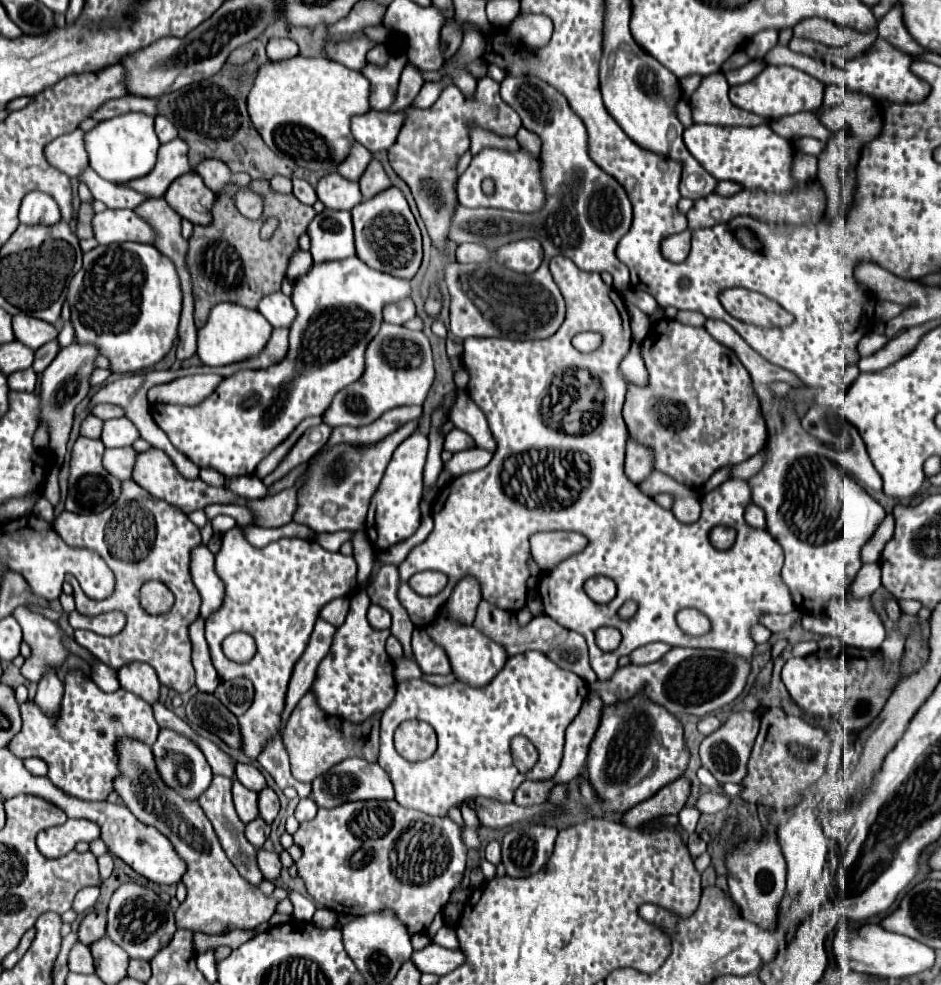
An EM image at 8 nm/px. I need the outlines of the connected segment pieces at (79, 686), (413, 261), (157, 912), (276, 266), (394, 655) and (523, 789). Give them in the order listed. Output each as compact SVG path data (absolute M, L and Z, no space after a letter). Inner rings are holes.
M81 671L67 673L59 721L49 719L31 701L21 705L21 717L23 729L9 743L11 753L19 759L43 759L49 765L49 781L63 793L83 801L105 801L113 791L113 779L119 773L117 755L113 751L115 741L119 741L123 735L129 735L152 746L159 733L159 725L147 701L125 689L105 693Z
M387 187L375 197L361 201L351 209L355 229L357 257L371 269L395 275L399 279L411 279L421 265L421 231L417 221L397 187Z
M125 883L113 893L107 911L107 937L125 949L129 957L151 961L151 957L171 941L175 929L173 909L161 901L155 891L137 883Z
M253 179L247 189L257 193L257 185L261 185L259 193L263 195L263 215L259 219L251 221L235 209L235 193L239 191L239 187L227 185L215 195L215 203L211 209L213 215L211 225L193 227L187 251L187 269L191 273L193 283L195 297L193 315L197 327L205 325L211 307L219 301L231 301L249 309L257 309L257 303L261 301L263 295L279 291L289 257L299 247L297 239L307 231L309 221L315 217L313 207L295 201L293 195L275 193L269 187L267 179ZM267 217L277 217L279 227L269 241L261 241L259 229Z
M390 635L386 641L386 652L392 660L397 660L403 655L403 648L398 639Z
M553 779L547 781L523 781L515 793L515 805L521 807L531 807L531 805L539 805L539 803L547 803L549 801L549 793L555 787Z

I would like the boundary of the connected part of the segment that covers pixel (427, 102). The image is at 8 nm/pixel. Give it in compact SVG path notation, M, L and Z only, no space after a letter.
M443 77L441 83L425 83L423 89L419 91L419 95L413 99L411 107L417 107L417 109L427 109L427 107L431 107L431 105L435 103L435 99L439 97L443 85L449 85L449 83L451 83L449 77Z

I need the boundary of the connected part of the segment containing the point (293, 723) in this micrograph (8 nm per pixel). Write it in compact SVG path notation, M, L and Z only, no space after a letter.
M309 689L293 709L283 737L291 759L293 777L311 783L315 777L327 773L335 763L347 757L361 757L375 763L379 757L379 717L381 713L375 713L375 717L369 717L367 721L363 721L363 725L351 725L351 721L343 721L341 717L331 717L323 713L323 709L319 709L313 689Z

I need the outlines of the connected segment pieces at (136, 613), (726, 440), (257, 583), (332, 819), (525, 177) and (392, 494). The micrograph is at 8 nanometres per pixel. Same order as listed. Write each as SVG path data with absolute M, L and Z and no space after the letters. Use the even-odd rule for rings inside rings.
M131 479L123 481L123 493L119 501L115 501L115 505L107 507L103 513L75 515L63 511L59 517L55 517L53 527L65 543L97 551L115 573L115 593L103 601L85 597L77 579L73 575L67 575L65 581L69 581L75 589L73 597L77 611L91 617L107 611L123 611L127 615L127 625L119 635L103 637L93 631L75 631L75 641L113 669L119 669L121 665L133 661L149 663L155 669L161 685L175 689L177 693L187 693L195 685L191 641L187 637L187 629L195 617L199 617L201 607L201 597L189 575L189 557L191 549L201 543L199 527L195 527L179 507L155 499ZM151 579L165 583L173 591L175 605L169 613L149 615L139 605L139 589L145 581Z
M661 319L645 337L641 353L649 381L645 387L627 383L623 419L629 429L629 437L655 451L657 471L663 471L681 485L699 491L715 471L747 461L763 449L767 443L767 427L753 391L751 375L735 357L735 353L717 343L705 331L705 327L691 327L673 319Z
M233 527L221 539L221 549L215 555L215 573L219 575L219 579L225 585L225 597L223 597L223 605L205 621L205 639L207 639L211 661L217 669L219 679L225 681L225 679L235 679L235 677L247 677L255 685L255 701L247 709L247 713L243 717L239 717L241 735L243 735L243 753L247 757L255 759L261 753L261 749L265 747L265 743L269 741L269 737L275 735L275 731L281 723L281 711L285 707L285 693L287 693L287 683L289 683L293 665L305 651L309 635L313 631L311 625L307 625L307 597L315 597L319 611L321 611L323 605L327 605L331 599L352 596L358 589L357 565L353 557L325 551L317 541L295 539L295 537L293 539L283 537L279 541L269 543L263 549L255 549L245 541L241 529ZM317 563L321 563L321 567L323 567L321 573L317 573L313 569L313 565L317 565ZM235 631L249 633L257 643L257 653L249 663L229 661L221 651L221 641Z
M371 799L371 801L353 801L353 803L347 803L347 805L339 805L335 809L319 809L319 813L317 813L315 819L303 821L299 825L299 829L293 833L293 841L303 851L301 859L295 863L297 875L303 879L305 887L307 887L307 893L317 903L321 903L325 909L331 909L331 911L343 913L343 915L347 915L347 913L349 915L365 915L365 913L373 913L373 911L379 911L379 909L393 909L395 915L409 927L409 933L423 933L425 925L431 925L433 917L449 901L451 891L461 883L463 871L465 871L465 859L467 859L467 847L461 841L461 829L459 829L459 825L455 821L451 821L449 817L431 817L431 815L425 815L421 811L415 811L415 809L405 809L405 807L401 807L393 799L391 801L377 801L377 799Z
M483 149L479 155L471 159L471 165L459 177L457 195L459 195L461 205L469 208L483 206L507 209L507 211L521 211L521 213L539 211L545 203L545 193L543 193L541 175L539 175L539 159L523 151L509 153L509 151L499 151L499 149ZM483 179L493 179L495 183L493 195L483 193L481 189Z
M415 431L409 439L405 439L393 453L393 459L389 461L385 475L381 479L381 485L377 487L377 493L371 499L371 511L366 517L366 529L373 547L385 547L395 545L407 537L411 537L420 525L421 491L423 491L423 465L427 457L429 441L425 435Z

